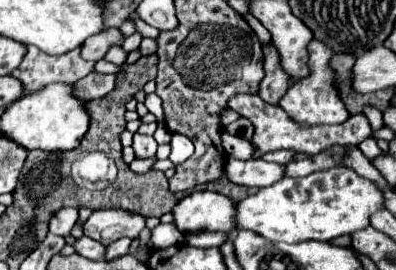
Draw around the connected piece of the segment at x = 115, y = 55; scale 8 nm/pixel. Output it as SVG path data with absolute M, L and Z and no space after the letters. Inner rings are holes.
M113 46L106 54L105 60L114 63L116 65L122 65L127 57L126 53L121 47Z

